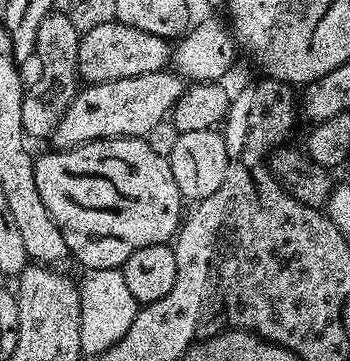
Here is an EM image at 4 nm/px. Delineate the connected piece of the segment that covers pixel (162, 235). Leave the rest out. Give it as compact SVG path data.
M100 138L85 142L71 150L54 149L34 161L35 188L47 204L47 212L59 224L70 255L90 270L115 270L125 265L131 252L151 244L168 243L176 235L182 221L183 199L166 155L155 152L145 138Z

